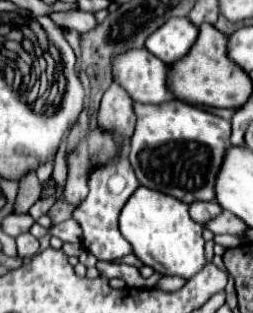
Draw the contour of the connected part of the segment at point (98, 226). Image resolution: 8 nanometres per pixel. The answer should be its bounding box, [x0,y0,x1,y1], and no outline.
[72,152,138,262]

